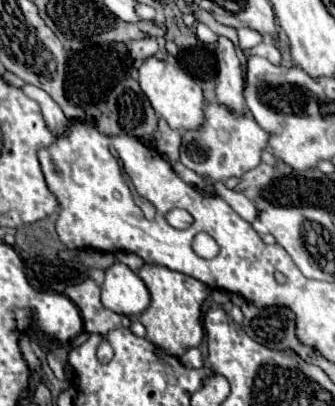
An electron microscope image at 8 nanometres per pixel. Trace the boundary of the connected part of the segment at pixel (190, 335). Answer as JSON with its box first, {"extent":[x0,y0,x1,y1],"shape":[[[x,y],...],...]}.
{"extent":[138,264,210,358],"shape":[[[144,264],[138,276],[144,280],[152,296],[150,306],[140,316],[140,322],[146,328],[146,338],[154,346],[158,346],[160,350],[176,358],[180,358],[188,348],[196,348],[204,336],[204,330],[200,324],[200,304],[210,294],[210,288],[200,280],[194,280],[190,276],[184,276],[180,272],[174,272],[156,264]]]}

